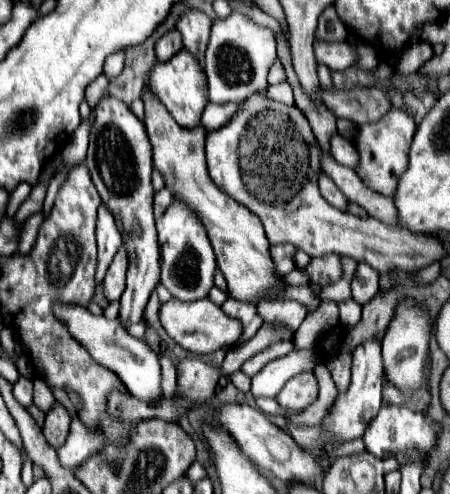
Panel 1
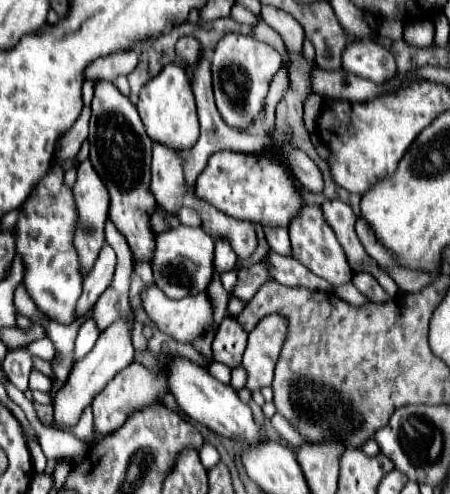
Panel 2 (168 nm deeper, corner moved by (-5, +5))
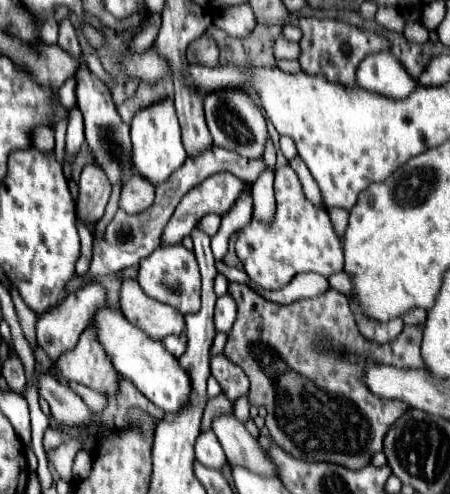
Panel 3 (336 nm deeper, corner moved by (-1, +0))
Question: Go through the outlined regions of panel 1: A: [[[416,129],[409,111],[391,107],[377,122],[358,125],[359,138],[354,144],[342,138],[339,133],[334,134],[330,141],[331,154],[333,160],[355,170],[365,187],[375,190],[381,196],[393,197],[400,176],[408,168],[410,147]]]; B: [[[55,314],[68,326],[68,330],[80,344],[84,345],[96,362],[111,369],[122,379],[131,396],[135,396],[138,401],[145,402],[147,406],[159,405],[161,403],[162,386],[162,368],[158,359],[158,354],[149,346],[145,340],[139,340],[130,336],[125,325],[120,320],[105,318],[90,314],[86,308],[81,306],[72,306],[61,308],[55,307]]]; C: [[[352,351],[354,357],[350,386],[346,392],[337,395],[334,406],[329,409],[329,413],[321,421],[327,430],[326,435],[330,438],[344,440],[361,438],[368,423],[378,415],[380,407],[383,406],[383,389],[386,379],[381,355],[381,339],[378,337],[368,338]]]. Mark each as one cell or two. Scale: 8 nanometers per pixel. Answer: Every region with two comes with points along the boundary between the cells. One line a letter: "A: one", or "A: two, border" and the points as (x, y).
A: two, border (354, 143), (359, 161), (355, 170)
B: one
C: one

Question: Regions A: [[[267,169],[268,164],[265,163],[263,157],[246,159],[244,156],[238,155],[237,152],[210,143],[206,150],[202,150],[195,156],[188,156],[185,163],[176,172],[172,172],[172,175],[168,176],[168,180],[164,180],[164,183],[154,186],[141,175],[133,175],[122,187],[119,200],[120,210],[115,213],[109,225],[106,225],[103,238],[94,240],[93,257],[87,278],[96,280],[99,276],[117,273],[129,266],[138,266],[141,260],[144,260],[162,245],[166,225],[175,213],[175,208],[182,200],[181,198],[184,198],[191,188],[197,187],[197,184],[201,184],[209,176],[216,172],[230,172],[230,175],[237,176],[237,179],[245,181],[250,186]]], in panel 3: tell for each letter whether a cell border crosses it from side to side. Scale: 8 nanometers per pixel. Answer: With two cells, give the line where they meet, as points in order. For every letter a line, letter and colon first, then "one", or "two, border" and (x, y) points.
A: two, border (155, 186), (152, 203), (146, 210), (128, 213), (120, 209)

